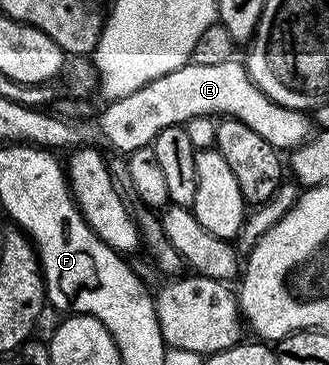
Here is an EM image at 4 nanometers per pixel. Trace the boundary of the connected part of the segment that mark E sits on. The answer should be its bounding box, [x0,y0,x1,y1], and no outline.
[97,58,310,153]

